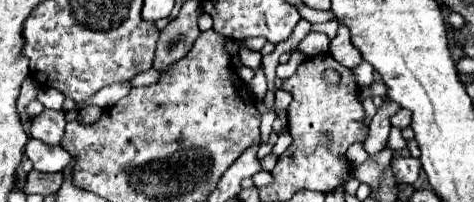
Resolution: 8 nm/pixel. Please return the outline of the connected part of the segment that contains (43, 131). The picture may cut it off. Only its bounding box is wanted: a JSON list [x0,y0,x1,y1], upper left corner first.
[30,109,66,145]

